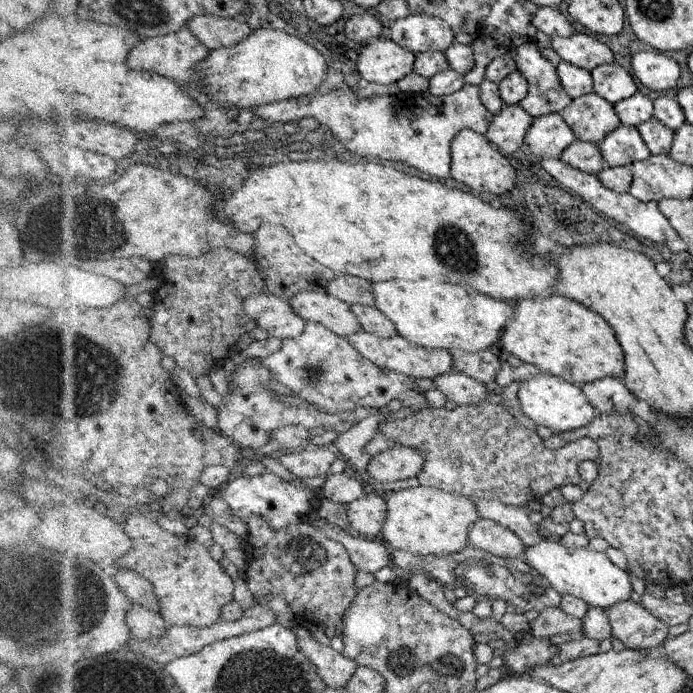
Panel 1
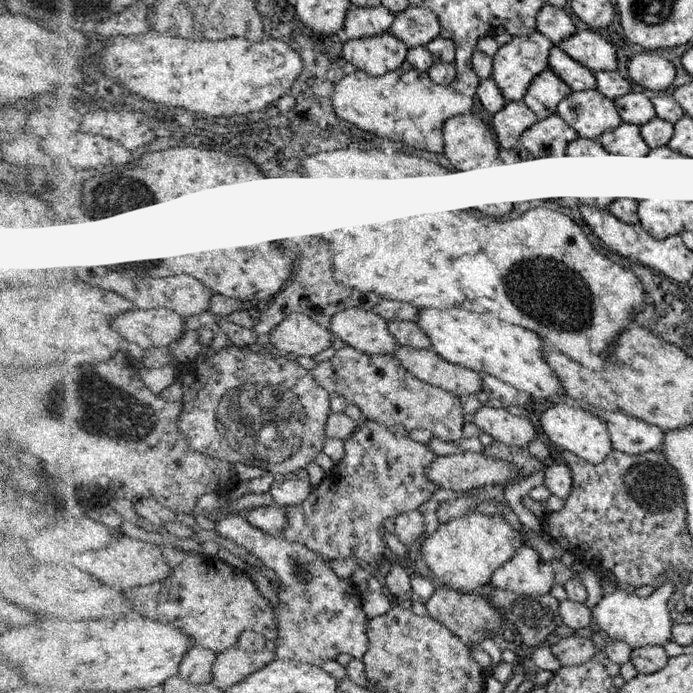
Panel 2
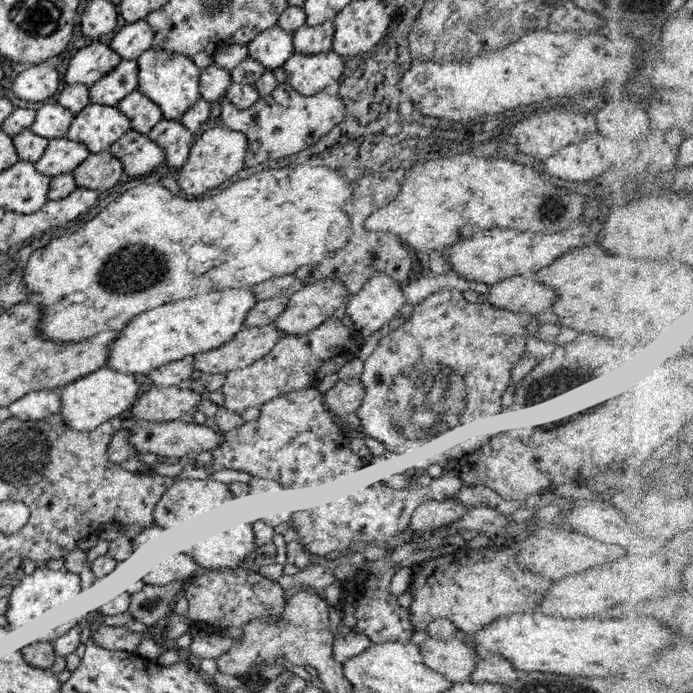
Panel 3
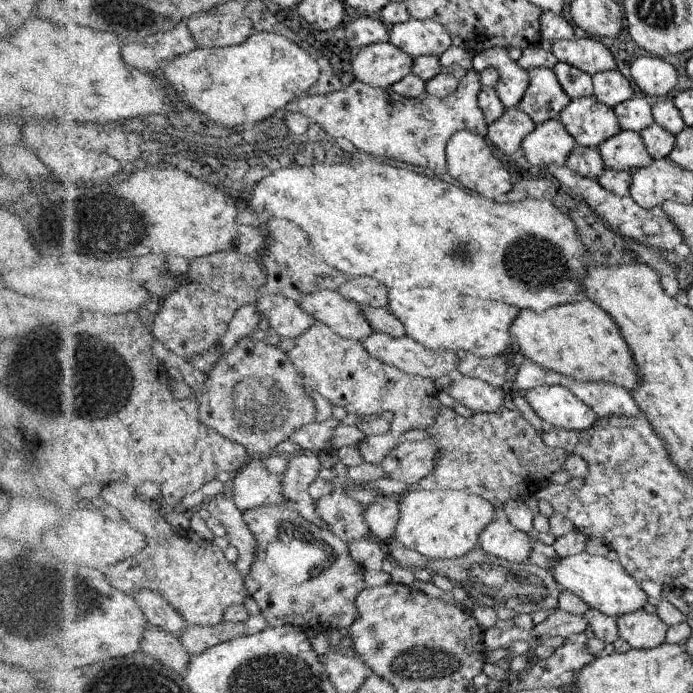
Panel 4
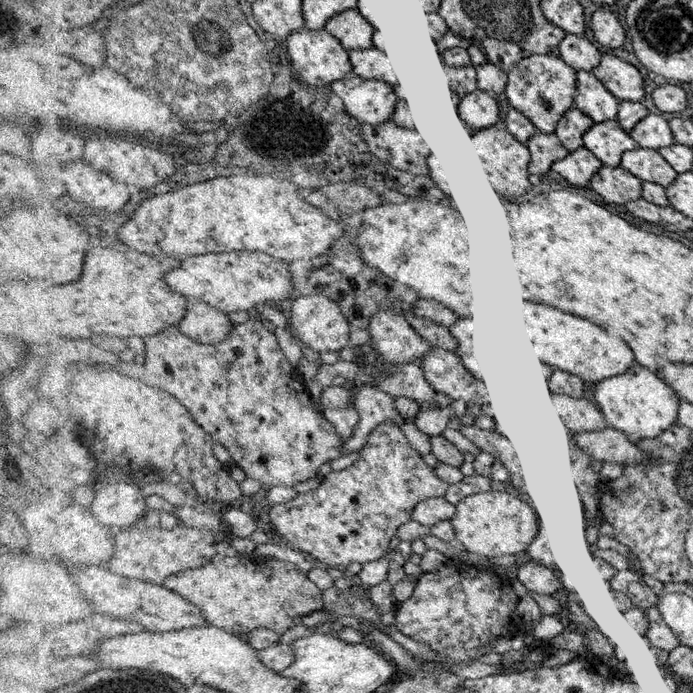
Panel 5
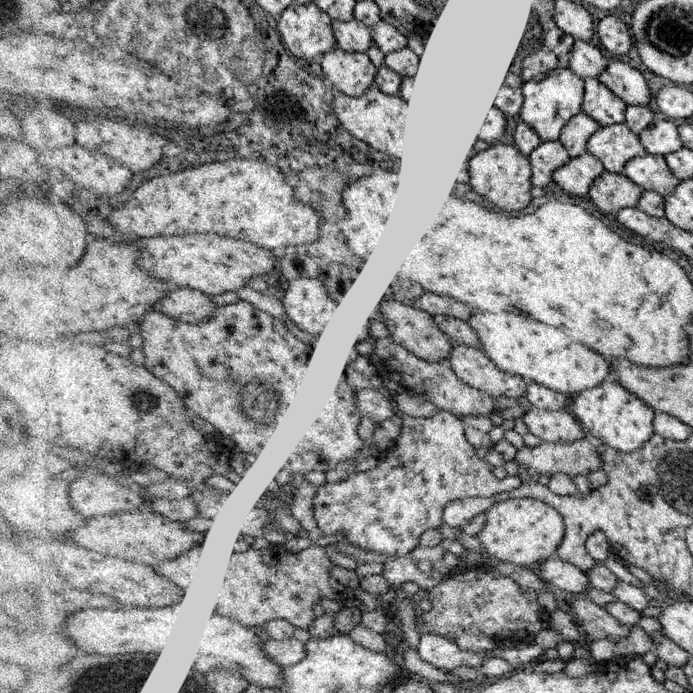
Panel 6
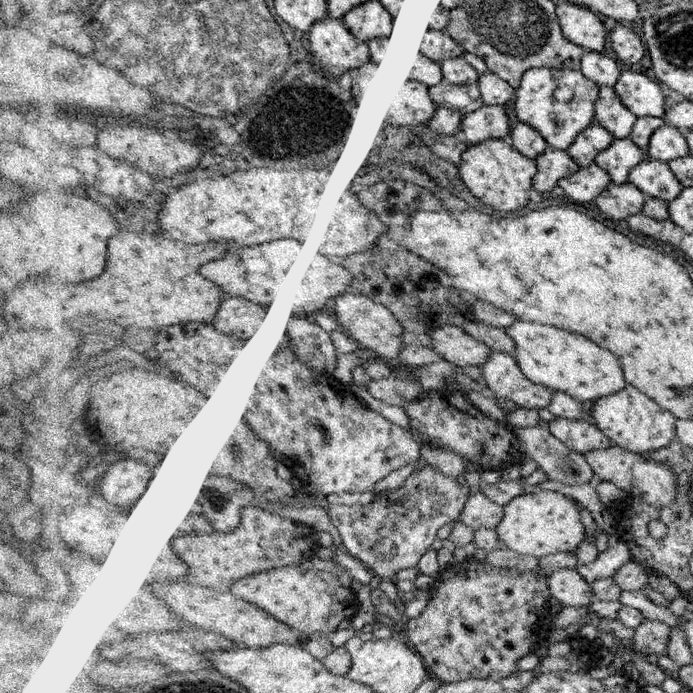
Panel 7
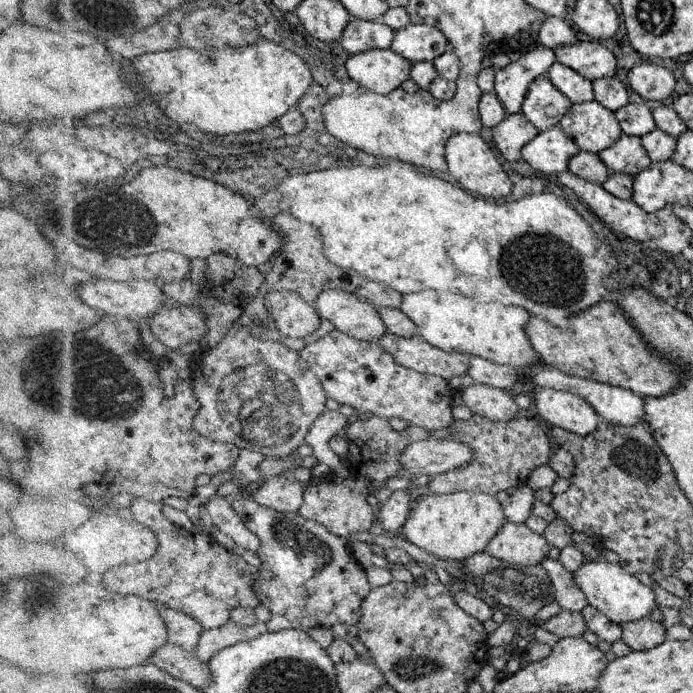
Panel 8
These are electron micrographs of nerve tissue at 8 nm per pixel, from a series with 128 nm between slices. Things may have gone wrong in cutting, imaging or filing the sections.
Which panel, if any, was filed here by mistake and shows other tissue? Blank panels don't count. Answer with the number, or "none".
none

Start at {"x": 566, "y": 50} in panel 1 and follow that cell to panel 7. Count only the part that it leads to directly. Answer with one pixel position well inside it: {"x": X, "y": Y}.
{"x": 638, "y": 93}

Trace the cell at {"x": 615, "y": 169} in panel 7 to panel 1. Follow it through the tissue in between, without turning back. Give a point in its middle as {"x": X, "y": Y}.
{"x": 592, "y": 117}

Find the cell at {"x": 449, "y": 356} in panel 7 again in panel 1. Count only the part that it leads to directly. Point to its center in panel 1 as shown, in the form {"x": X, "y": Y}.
{"x": 316, "y": 306}

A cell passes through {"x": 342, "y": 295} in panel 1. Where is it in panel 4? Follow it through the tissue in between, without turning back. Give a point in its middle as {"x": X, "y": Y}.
{"x": 364, "y": 291}

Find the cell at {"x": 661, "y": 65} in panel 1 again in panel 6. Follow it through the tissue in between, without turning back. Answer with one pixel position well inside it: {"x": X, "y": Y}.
{"x": 677, "y": 103}

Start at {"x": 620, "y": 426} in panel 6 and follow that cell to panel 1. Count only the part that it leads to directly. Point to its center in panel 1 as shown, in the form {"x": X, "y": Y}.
{"x": 551, "y": 401}

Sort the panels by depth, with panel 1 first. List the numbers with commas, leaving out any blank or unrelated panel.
1, 4, 8, 2, 3, 6, 5, 7

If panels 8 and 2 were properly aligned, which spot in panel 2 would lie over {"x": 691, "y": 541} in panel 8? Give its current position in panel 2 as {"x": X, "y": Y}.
{"x": 692, "y": 561}

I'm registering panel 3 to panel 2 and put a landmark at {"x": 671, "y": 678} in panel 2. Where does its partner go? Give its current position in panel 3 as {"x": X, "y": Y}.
{"x": 26, "y": 666}

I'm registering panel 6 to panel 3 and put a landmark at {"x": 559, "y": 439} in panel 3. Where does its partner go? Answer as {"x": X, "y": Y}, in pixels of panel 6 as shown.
{"x": 118, "y": 422}

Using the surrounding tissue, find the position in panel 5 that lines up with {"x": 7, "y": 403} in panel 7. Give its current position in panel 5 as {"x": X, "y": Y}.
{"x": 15, "y": 410}

